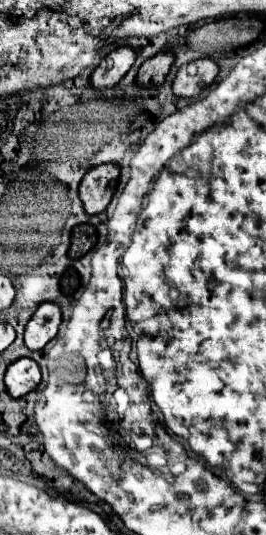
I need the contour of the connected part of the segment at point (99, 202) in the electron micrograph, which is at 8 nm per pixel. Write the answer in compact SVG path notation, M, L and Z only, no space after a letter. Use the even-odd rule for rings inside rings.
M99 164L83 176L81 186L79 186L79 198L89 216L99 214L107 208L115 192L117 178L119 178L117 164Z

